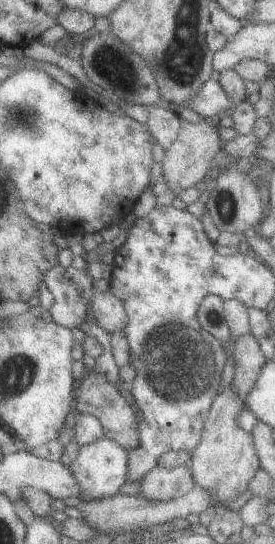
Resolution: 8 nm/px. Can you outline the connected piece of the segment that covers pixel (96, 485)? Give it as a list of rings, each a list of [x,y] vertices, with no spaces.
[[[101,436],[95,442],[81,445],[68,469],[87,500],[97,501],[113,496],[126,481],[127,459],[128,451],[116,442]]]

